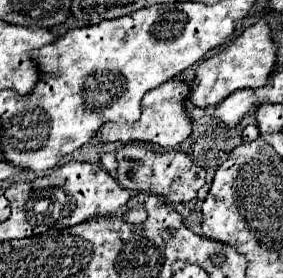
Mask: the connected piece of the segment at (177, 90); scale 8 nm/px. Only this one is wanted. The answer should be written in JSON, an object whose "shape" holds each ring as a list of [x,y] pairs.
{"shape":[[[170,80],[156,90],[150,90],[142,102],[142,116],[134,124],[106,124],[102,126],[104,142],[150,142],[162,148],[174,148],[182,144],[192,132],[192,120],[186,114],[186,98],[190,94],[190,86],[182,80]]]}

